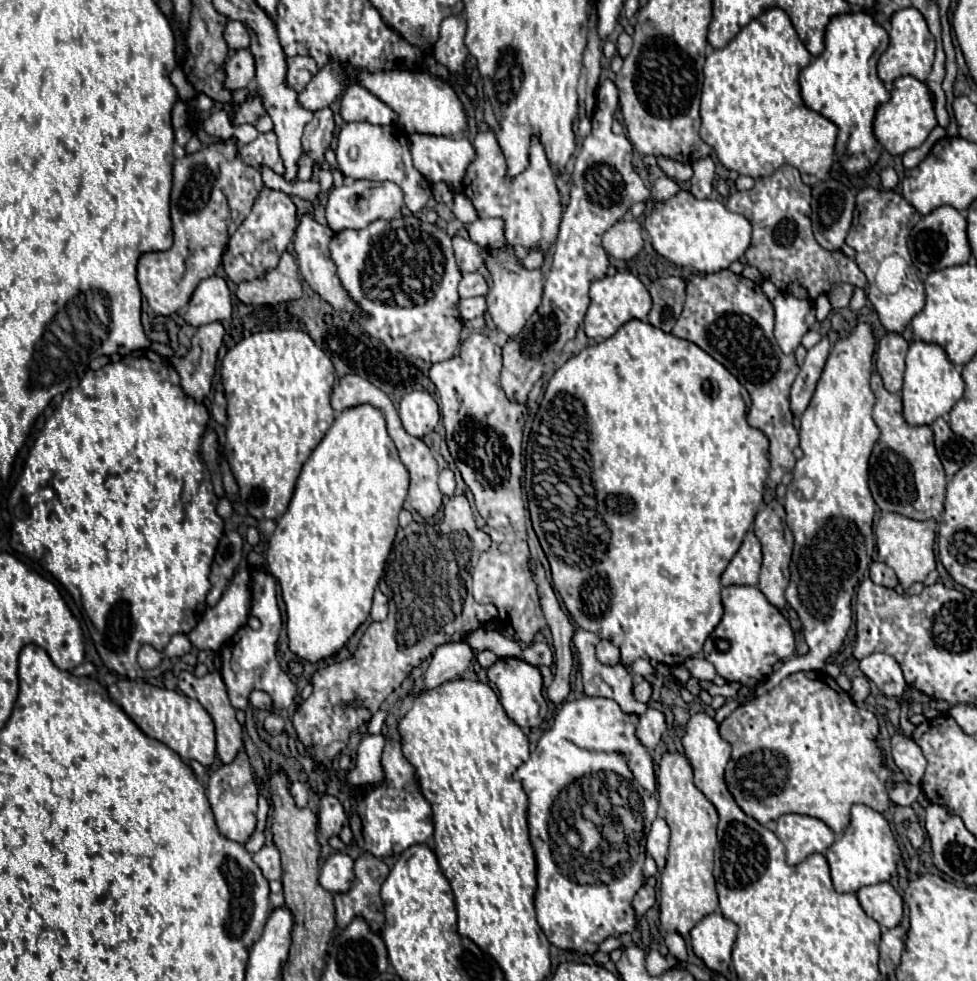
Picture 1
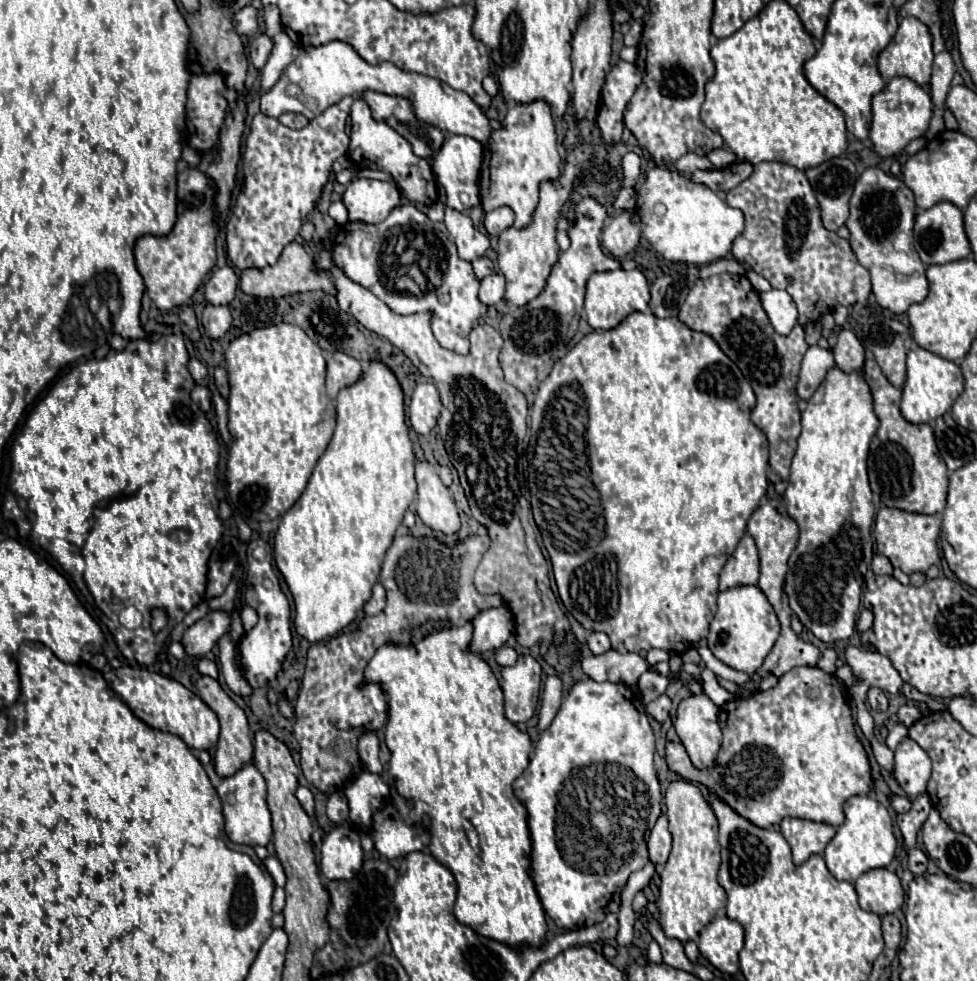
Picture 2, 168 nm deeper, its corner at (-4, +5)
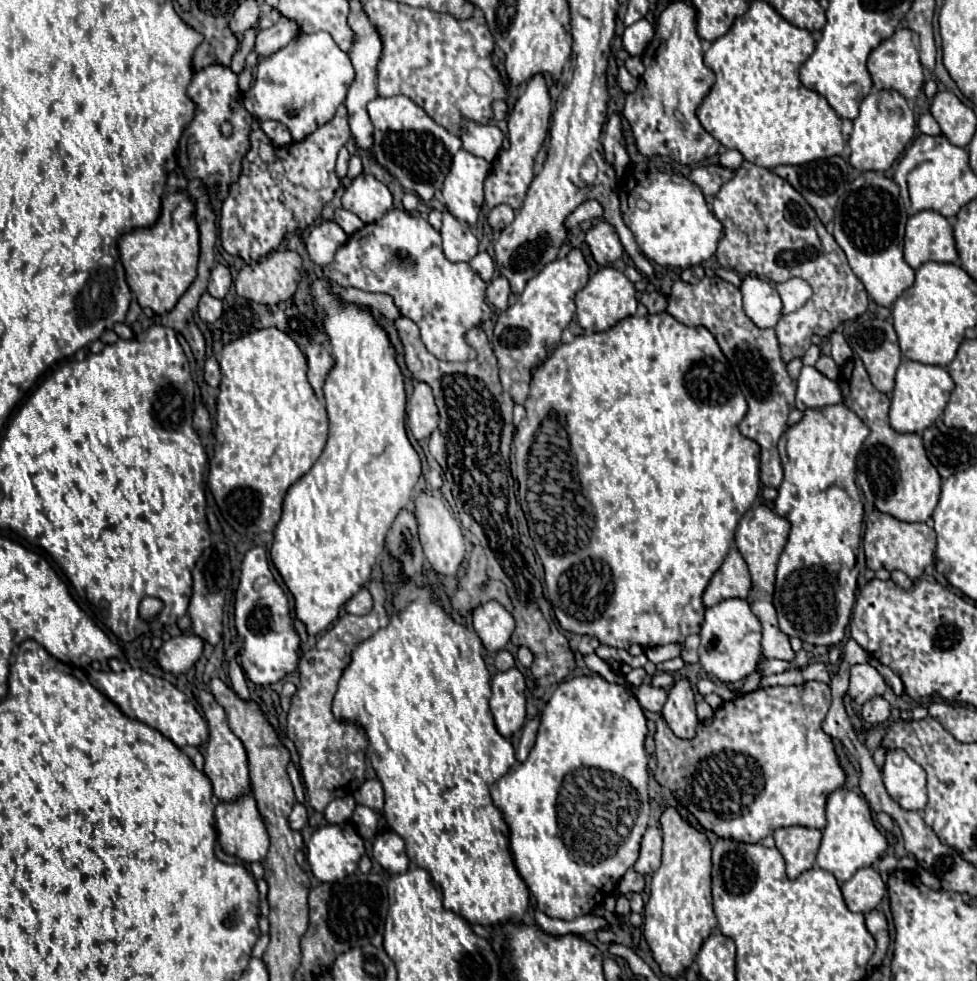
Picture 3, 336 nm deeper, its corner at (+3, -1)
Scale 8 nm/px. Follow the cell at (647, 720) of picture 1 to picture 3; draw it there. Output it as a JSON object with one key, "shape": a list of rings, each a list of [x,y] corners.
{"shape":[[[641,684],[635,690],[635,696],[637,696],[641,708],[645,708],[649,712],[661,712],[663,706],[665,706],[665,700],[667,700],[667,692],[665,690],[653,688],[649,684]]]}

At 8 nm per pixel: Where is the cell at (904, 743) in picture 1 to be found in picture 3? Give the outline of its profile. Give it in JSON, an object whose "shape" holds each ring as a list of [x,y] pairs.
{"shape":[[[887,750],[881,774],[889,796],[899,806],[903,806],[903,810],[921,812],[925,808],[925,770],[915,760],[911,760],[905,750]]]}

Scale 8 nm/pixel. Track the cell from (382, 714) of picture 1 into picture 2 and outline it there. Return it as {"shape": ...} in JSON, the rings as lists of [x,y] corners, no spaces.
{"shape":[[[366,732],[362,738],[360,738],[360,744],[358,744],[358,752],[360,752],[360,758],[366,766],[368,772],[372,774],[384,774],[384,766],[378,758],[378,738],[374,732]]]}

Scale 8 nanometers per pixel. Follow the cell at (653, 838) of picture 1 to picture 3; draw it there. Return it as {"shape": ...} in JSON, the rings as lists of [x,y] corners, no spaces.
{"shape":[[[649,826],[645,836],[643,836],[643,842],[641,842],[641,854],[639,854],[639,860],[635,862],[635,870],[639,874],[645,874],[645,876],[651,876],[659,864],[661,864],[661,832],[657,826]]]}

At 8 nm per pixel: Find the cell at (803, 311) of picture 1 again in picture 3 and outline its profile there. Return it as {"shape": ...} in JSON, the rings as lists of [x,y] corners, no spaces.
{"shape":[[[755,276],[743,278],[741,284],[741,294],[743,294],[743,310],[745,314],[759,326],[759,328],[775,328],[777,322],[781,320],[781,298],[777,290]]]}

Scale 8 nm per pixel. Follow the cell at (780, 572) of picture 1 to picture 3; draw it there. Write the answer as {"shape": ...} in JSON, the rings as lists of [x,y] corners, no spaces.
{"shape":[[[761,504],[761,506],[753,506],[751,510],[747,510],[747,514],[739,520],[737,532],[735,532],[735,544],[741,552],[741,556],[745,558],[749,572],[751,572],[751,580],[753,580],[753,588],[749,592],[747,602],[763,626],[763,656],[767,660],[777,658],[777,660],[785,660],[785,662],[793,662],[795,652],[789,644],[789,636],[785,632],[781,632],[781,628],[779,628],[777,612],[773,606],[773,586],[775,586],[777,560],[779,560],[779,554],[783,552],[789,530],[791,530],[791,524],[783,516],[777,516],[771,508]]]}

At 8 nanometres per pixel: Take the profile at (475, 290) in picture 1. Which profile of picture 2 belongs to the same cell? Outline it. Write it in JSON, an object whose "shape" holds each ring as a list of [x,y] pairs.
{"shape":[[[486,256],[474,260],[472,266],[474,266],[474,274],[476,274],[476,278],[480,278],[480,280],[482,280],[484,276],[488,276],[488,274],[494,272],[494,262],[492,262],[490,258],[486,258]]]}

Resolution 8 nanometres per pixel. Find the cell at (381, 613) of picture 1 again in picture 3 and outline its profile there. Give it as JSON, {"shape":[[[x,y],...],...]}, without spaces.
{"shape":[[[361,588],[347,604],[345,604],[345,610],[349,614],[355,614],[355,616],[365,616],[371,612],[371,606],[373,606],[373,598],[369,594],[367,588]]]}

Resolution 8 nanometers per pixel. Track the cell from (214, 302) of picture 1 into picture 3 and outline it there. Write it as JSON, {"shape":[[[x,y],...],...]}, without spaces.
{"shape":[[[217,264],[217,266],[211,270],[211,278],[209,278],[209,294],[211,294],[213,298],[223,300],[225,294],[229,292],[229,286],[231,286],[231,274],[229,274],[229,268],[223,266],[223,264]]]}

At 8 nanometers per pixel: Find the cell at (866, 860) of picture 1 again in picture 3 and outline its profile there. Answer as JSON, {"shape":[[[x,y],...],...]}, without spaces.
{"shape":[[[847,788],[835,790],[827,800],[827,826],[823,830],[821,848],[817,852],[817,866],[831,872],[839,882],[847,882],[859,868],[867,868],[879,862],[887,848],[887,838],[875,826],[865,798]]]}

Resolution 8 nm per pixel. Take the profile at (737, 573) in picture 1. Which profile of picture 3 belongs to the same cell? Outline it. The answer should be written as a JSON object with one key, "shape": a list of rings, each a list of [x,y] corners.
{"shape":[[[731,546],[725,562],[715,572],[703,594],[703,604],[715,606],[717,602],[727,598],[747,598],[749,588],[751,588],[751,576],[747,564],[739,554],[737,546]]]}

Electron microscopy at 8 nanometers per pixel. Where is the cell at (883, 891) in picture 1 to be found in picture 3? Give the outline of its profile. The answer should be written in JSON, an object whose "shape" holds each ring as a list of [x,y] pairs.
{"shape":[[[873,868],[857,870],[853,878],[841,886],[841,890],[847,908],[851,912],[861,912],[861,914],[869,914],[871,910],[875,910],[881,904],[883,896],[887,894],[885,882],[881,880],[879,872]]]}

